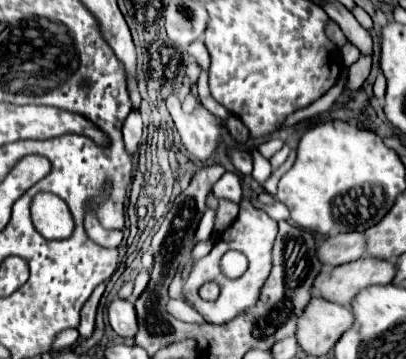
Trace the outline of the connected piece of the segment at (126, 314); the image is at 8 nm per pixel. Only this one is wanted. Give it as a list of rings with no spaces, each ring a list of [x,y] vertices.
[[[115,298],[108,307],[108,320],[119,336],[135,338],[135,334],[139,330],[137,312],[135,312],[135,306],[133,306],[131,300]]]

